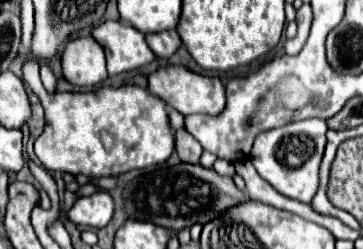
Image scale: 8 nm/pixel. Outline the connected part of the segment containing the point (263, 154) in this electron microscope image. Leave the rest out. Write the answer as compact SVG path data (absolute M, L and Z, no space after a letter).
M322 119L296 121L278 129L264 131L254 141L250 161L256 167L258 175L262 175L284 197L290 197L302 203L312 203L316 195L316 187L320 183L318 171L320 171L320 161L326 147L326 131L328 131L328 125Z

